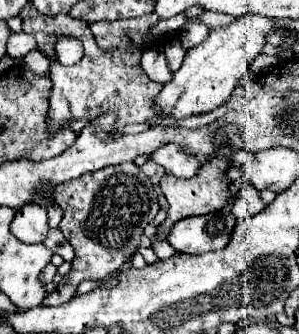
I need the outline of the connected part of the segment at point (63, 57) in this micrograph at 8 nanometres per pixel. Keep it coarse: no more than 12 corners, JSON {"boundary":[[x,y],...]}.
{"boundary":[[73,37],[57,41],[57,61],[73,65],[83,49]]}

